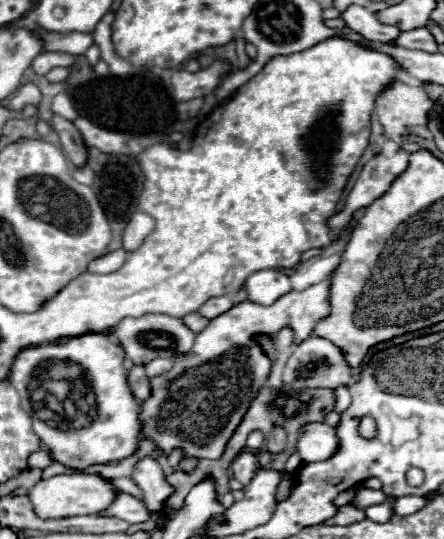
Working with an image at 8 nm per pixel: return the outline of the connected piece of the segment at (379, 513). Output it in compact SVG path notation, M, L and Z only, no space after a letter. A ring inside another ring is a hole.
M388 495L384 503L378 503L378 505L370 505L364 513L370 521L374 523L386 523L390 521L390 517L394 515L394 503L396 503L396 497L394 495Z

